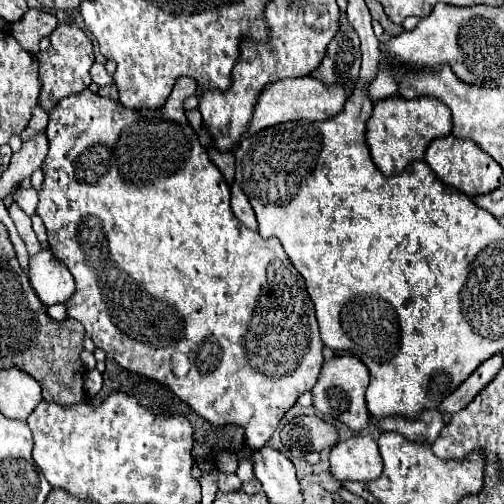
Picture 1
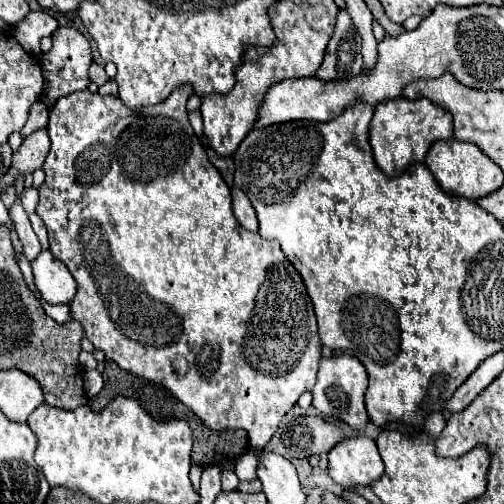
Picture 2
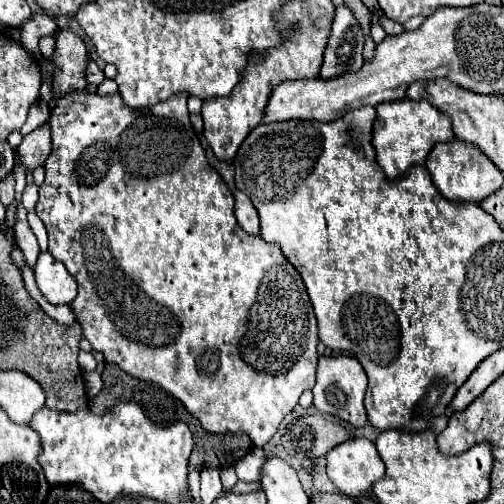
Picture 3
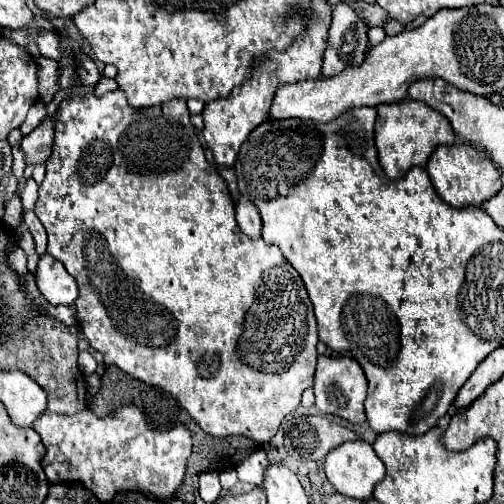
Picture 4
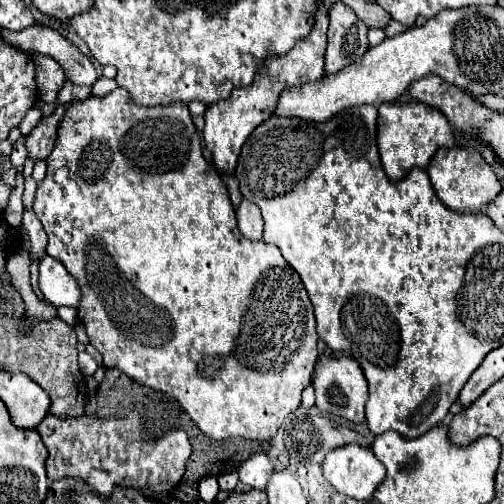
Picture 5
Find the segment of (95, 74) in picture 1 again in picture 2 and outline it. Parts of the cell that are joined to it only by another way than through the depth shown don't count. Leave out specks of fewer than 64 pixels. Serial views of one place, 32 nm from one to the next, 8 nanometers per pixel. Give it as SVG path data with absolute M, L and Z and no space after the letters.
M96 62L90 66L90 80L92 80L94 84L98 84L98 86L110 82L110 78L108 78L106 72L104 72L104 66L100 66L100 64L96 64Z

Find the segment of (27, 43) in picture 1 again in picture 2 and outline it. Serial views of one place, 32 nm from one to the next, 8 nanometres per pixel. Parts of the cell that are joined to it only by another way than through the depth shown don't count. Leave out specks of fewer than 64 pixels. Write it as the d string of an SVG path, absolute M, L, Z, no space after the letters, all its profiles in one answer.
M30 10L30 14L14 26L14 38L20 42L20 46L32 54L34 58L40 56L40 40L44 36L50 36L58 28L58 20L44 12L44 10Z

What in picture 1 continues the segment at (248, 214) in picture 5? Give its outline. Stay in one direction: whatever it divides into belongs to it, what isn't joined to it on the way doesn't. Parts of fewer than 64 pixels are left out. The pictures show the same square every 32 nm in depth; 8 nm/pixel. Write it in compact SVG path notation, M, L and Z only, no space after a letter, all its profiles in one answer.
M236 182L230 186L230 190L232 190L232 212L236 214L236 218L238 218L244 226L256 230L256 228L258 228L258 224L256 224L256 214L254 214L254 210L252 210L246 194L242 192L242 188L240 188Z

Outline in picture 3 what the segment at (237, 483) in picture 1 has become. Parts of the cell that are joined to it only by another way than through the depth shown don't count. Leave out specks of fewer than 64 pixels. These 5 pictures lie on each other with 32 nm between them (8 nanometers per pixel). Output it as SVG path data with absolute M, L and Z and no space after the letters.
M234 467L223 468L220 473L220 478L224 490L230 490L238 482Z

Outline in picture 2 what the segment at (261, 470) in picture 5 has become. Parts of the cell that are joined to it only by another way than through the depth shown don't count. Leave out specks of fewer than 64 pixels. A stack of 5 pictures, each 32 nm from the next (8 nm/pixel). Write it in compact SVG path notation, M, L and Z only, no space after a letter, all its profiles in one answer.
M250 450L236 460L236 476L240 480L256 480L256 466L258 466L258 452Z

